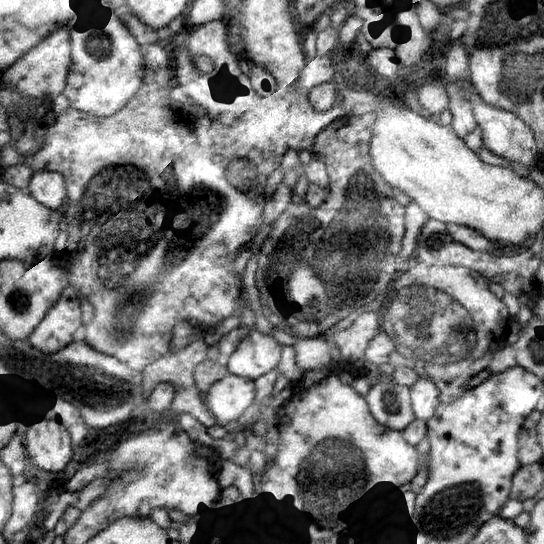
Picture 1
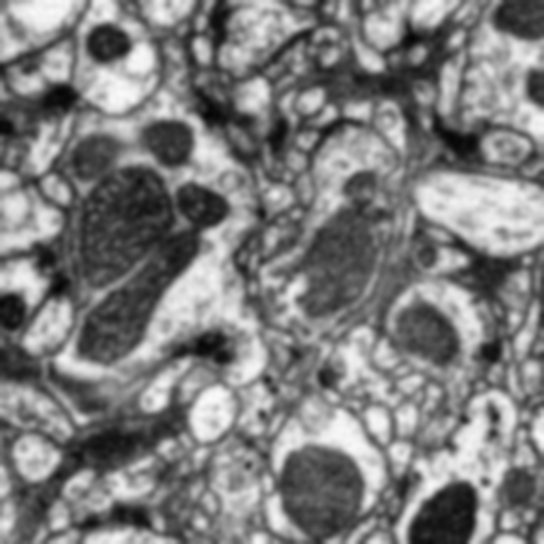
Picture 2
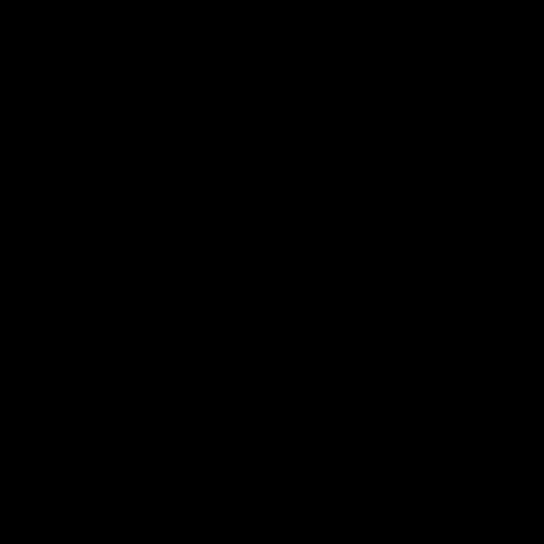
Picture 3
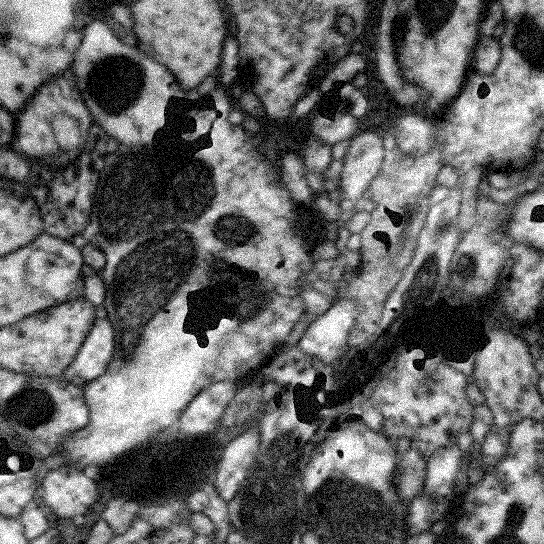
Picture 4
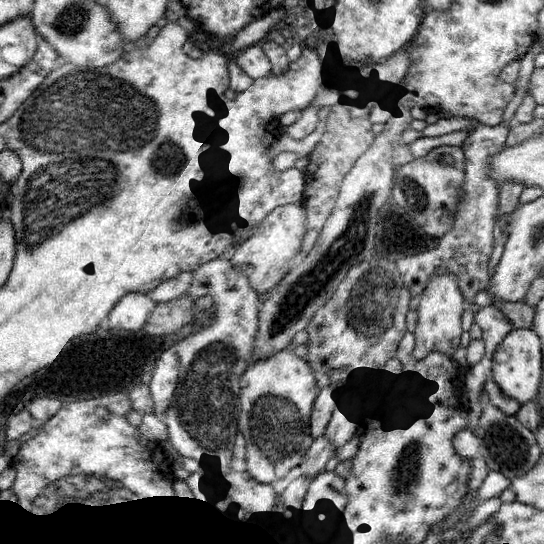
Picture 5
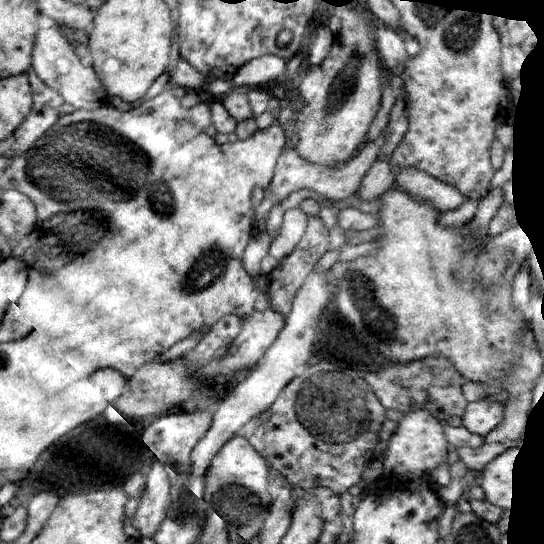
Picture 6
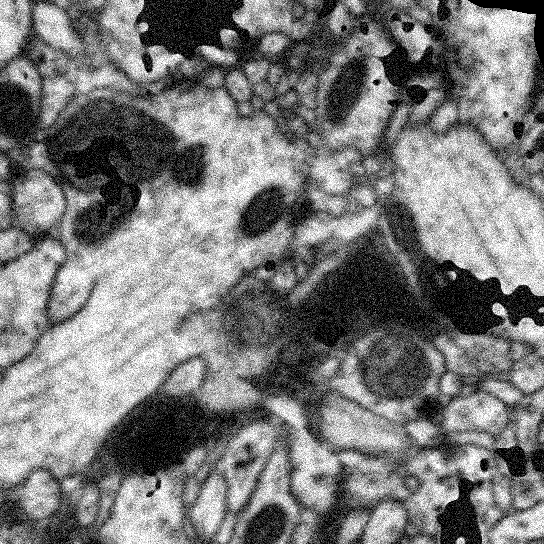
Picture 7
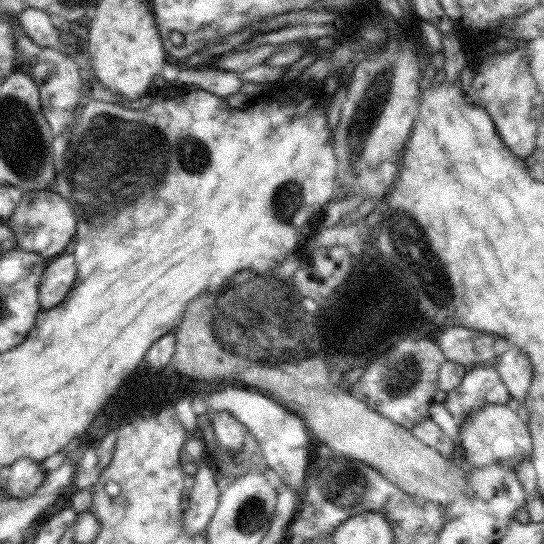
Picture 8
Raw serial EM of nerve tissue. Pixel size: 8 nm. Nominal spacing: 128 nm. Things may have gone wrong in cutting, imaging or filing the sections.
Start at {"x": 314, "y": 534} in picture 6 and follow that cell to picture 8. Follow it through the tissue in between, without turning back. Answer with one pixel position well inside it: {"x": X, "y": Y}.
{"x": 366, "y": 536}

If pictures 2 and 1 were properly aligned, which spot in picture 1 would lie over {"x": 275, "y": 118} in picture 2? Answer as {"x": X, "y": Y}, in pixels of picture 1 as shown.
{"x": 286, "y": 110}

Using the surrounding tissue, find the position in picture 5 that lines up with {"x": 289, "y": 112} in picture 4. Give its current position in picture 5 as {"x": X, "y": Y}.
{"x": 226, "y": 51}

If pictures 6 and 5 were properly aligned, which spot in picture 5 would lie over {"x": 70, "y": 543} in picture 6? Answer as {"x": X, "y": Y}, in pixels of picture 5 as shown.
{"x": 82, "y": 436}

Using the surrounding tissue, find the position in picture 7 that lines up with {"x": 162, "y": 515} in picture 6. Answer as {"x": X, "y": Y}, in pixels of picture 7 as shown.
{"x": 218, "y": 504}

